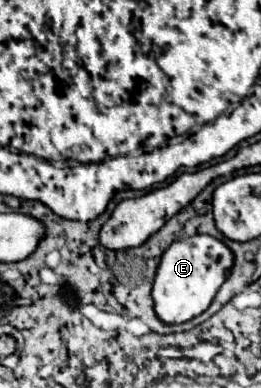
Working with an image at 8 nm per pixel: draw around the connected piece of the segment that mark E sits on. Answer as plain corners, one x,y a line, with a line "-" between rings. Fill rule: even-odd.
193,235
187,241
175,241
167,247
157,267
151,299
153,311
165,325
179,325
201,315
213,301
215,293
227,279
233,265
233,253
229,247
209,235

